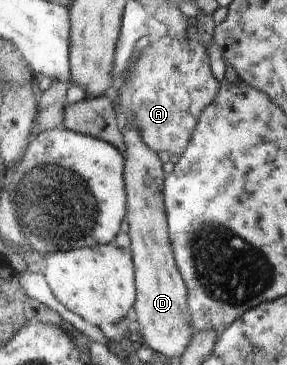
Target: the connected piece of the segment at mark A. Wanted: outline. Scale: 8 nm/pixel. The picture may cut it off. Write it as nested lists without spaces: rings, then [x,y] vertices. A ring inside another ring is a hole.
[[[163,32],[159,41],[151,43],[141,55],[122,72],[121,80],[115,84],[117,97],[114,100],[115,112],[125,116],[127,125],[135,125],[141,133],[143,142],[156,153],[169,152],[181,154],[198,123],[204,108],[217,96],[220,82],[213,77],[206,46],[197,38],[178,39]]]

